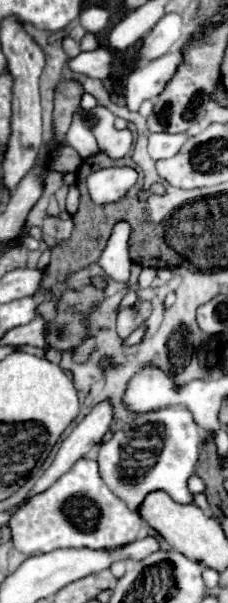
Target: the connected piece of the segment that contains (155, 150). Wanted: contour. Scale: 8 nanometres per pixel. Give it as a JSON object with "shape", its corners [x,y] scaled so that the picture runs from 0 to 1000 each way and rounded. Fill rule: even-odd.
{"shape":[[[662,222],[654,226],[654,259],[671,265],[706,265],[706,262],[750,262],[768,259],[768,252],[785,252],[785,245],[811,239],[829,222],[803,226],[750,226],[750,222]]]}

